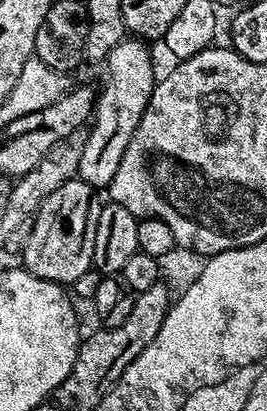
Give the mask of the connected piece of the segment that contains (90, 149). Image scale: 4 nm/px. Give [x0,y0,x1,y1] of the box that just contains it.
[76,39,156,191]

